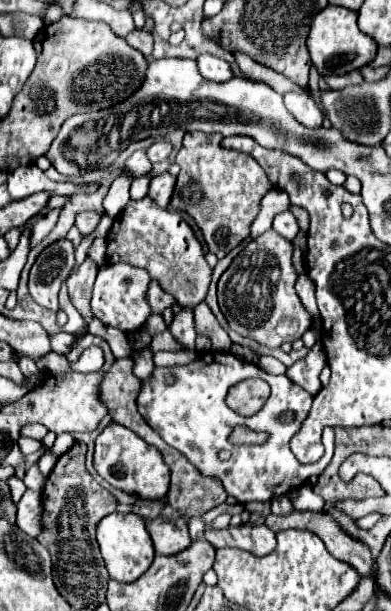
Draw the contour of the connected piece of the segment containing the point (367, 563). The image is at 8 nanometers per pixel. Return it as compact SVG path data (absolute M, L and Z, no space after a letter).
M294 511L288 517L268 515L266 525L274 533L284 531L284 529L312 531L322 539L322 543L326 545L326 549L332 557L338 557L338 559L350 563L360 575L370 575L372 573L370 549L364 543L348 537L328 513L300 513L300 511Z

